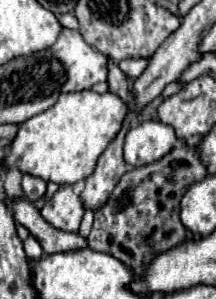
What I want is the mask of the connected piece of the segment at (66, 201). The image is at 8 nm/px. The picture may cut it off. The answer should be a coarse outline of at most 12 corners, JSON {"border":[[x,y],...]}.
{"border":[[64,185],[40,213],[60,231],[78,231],[84,203]]}

